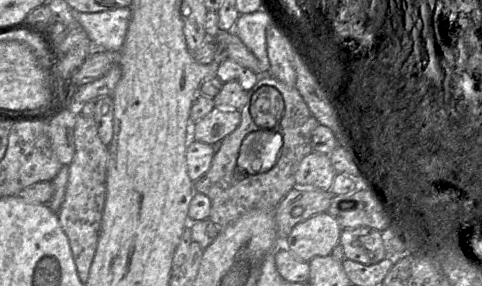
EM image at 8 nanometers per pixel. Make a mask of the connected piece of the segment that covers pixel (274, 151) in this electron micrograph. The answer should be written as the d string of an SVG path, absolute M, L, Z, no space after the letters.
M253 131L243 139L237 160L238 171L256 175L271 169L282 148L282 136L277 131Z

